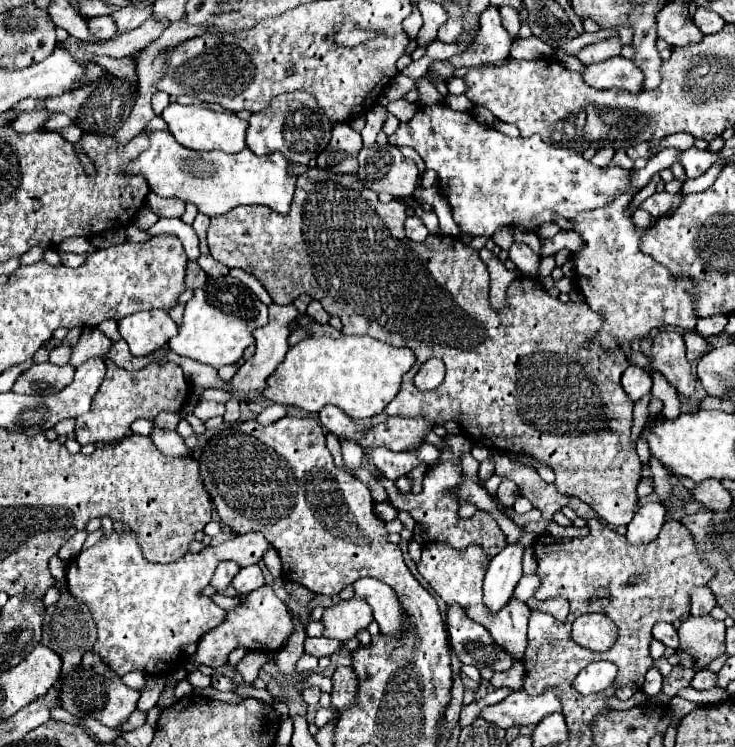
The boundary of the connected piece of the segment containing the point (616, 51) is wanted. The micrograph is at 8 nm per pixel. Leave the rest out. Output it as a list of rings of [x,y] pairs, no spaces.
[[[615,35],[615,37],[609,37],[609,39],[603,39],[599,43],[593,43],[593,45],[587,45],[579,51],[579,59],[585,63],[585,65],[591,65],[591,63],[601,63],[605,59],[611,59],[611,57],[617,57],[621,55],[621,39]]]

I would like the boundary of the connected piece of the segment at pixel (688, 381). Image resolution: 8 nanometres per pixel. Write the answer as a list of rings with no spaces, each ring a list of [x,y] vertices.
[[[659,331],[653,339],[651,367],[655,367],[679,395],[691,397],[697,379],[691,373],[691,363],[685,357],[685,341],[679,331]]]

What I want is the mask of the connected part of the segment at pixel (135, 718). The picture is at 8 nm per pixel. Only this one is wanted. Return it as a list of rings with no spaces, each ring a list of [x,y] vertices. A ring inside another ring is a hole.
[[[133,711],[133,715],[121,725],[121,731],[133,731],[145,723],[145,715],[141,711]]]

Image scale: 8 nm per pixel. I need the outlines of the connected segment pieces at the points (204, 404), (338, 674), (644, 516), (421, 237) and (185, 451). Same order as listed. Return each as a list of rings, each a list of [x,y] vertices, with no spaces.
[[[201,401],[195,405],[193,409],[193,415],[201,421],[207,421],[211,417],[217,417],[217,415],[223,415],[225,413],[225,405],[223,403],[217,403],[217,401]]]
[[[339,667],[333,675],[333,693],[331,693],[331,705],[341,711],[355,699],[357,691],[357,675],[353,667]]]
[[[661,501],[645,503],[635,511],[633,521],[627,525],[625,537],[631,543],[649,543],[651,539],[655,539],[655,535],[659,535],[661,525],[665,523],[665,513],[667,511]]]
[[[413,215],[413,217],[409,217],[409,219],[405,221],[405,233],[407,233],[407,237],[413,239],[413,241],[425,241],[427,235],[429,235],[425,223],[423,223],[421,217],[417,217],[417,215]]]
[[[155,427],[151,433],[151,439],[163,455],[169,455],[169,457],[191,457],[193,455],[193,449],[187,447],[185,441],[175,431],[163,431]]]

